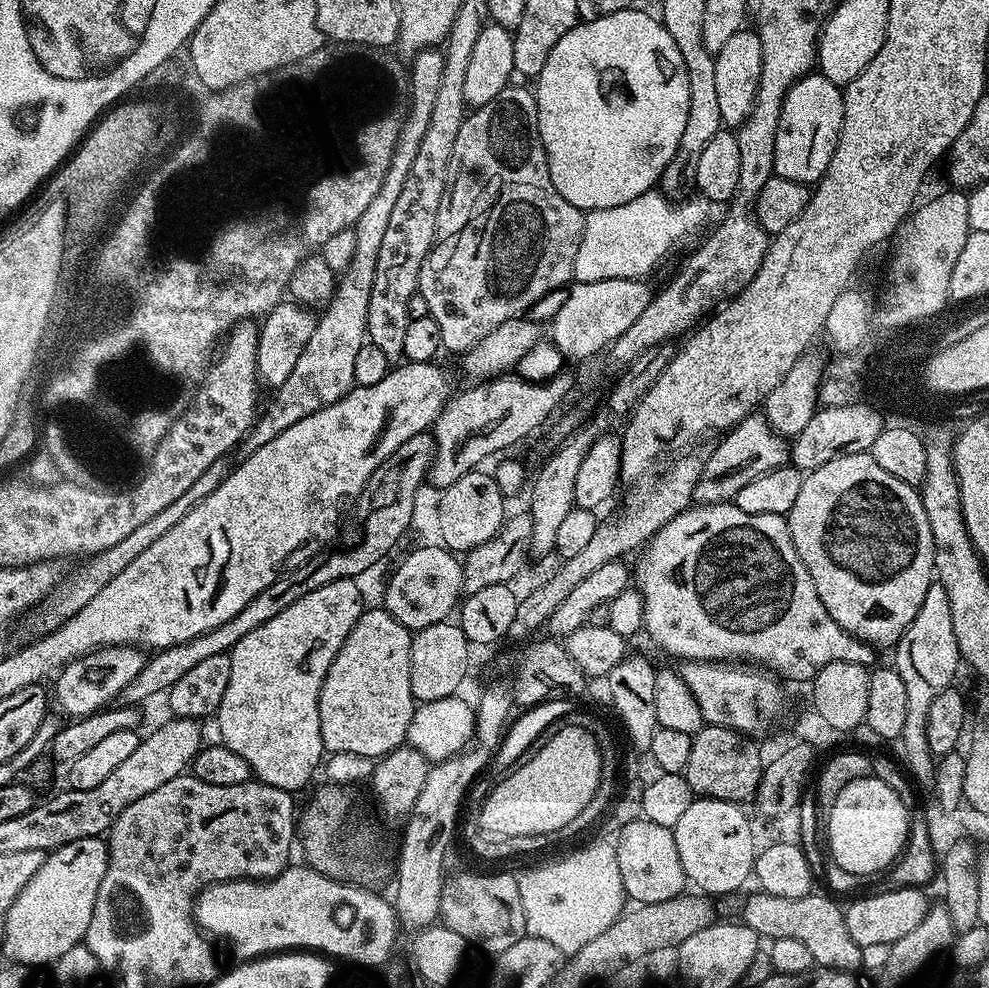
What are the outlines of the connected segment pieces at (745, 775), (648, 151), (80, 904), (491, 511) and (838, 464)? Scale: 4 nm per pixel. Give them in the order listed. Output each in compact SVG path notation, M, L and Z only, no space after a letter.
M709 724L692 737L690 762L686 762L683 776L690 782L697 797L710 800L725 800L731 804L751 801L756 795L764 773L765 757L760 757L760 748L751 736L744 736L726 726Z
M636 6L623 8L614 14L606 14L597 20L580 24L574 30L562 34L562 38L558 38L554 50L550 50L550 58L546 58L546 66L542 66L539 76L535 77L534 80L534 84L536 84L536 88L534 87L534 95L536 97L536 105L538 106L538 130L542 138L542 146L546 150L548 169L550 170L550 178L554 182L554 190L558 190L558 194L562 194L562 198L566 198L566 202L578 206L585 213L593 212L594 210L606 210L610 206L622 206L622 202L630 202L634 198L638 198L638 194L646 194L647 192L653 191L659 185L666 166L670 166L670 160L674 158L674 154L678 150L678 144L682 142L682 134L686 127L686 114L690 114L690 82L686 78L686 62L682 62L682 54L678 54L678 46L674 46L674 38L670 38L670 34L666 34L666 30L659 19L655 15L647 16L646 13L639 12L638 8Z
M87 836L78 838L78 842L70 842L61 848L53 848L47 853L38 874L26 882L22 894L14 898L8 912L3 913L5 920L5 936L2 939L4 952L9 961L34 966L34 964L51 965L61 958L66 950L81 943L90 926L90 914L94 914L94 898L98 894L98 886L102 886L102 878L108 865L108 842L104 836Z
M473 470L462 474L458 482L439 493L440 505L436 508L436 528L440 531L439 543L453 554L467 554L474 546L490 542L504 524L506 498L500 492L495 475L491 471Z
M855 452L834 458L826 462L826 466L818 466L813 472L807 473L802 482L802 490L798 493L794 506L788 511L786 519L794 542L794 550L798 558L802 558L802 566L806 566L810 578L814 578L814 590L818 590L818 598L822 598L822 606L826 606L830 618L834 618L834 622L838 622L842 630L858 637L865 644L871 644L880 650L895 646L902 638L906 626L914 622L914 614L918 614L926 598L926 590L930 590L936 574L934 538L930 534L930 522L926 522L926 510L920 501L919 491L913 485L902 482L902 478L886 474L886 470L882 470L882 466L878 466L878 462L874 462L874 458L868 452Z

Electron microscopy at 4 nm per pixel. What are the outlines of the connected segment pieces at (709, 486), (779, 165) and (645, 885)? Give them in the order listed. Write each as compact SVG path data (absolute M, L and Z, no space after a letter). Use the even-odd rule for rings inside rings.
M753 414L728 429L724 440L703 461L704 469L692 495L697 504L727 504L735 501L738 490L754 478L775 468L785 467L790 460L790 444L766 422L763 414Z
M813 70L794 86L788 88L786 98L782 102L782 110L778 118L778 134L774 138L774 173L782 178L790 178L790 182L798 182L809 186L815 185L826 174L830 166L830 158L834 158L834 150L838 146L838 138L842 130L844 117L844 93L841 85L830 82L830 78Z
M643 818L629 819L619 832L615 845L624 895L629 901L637 905L666 902L685 891L682 858L678 858L678 842L674 842L671 828Z

